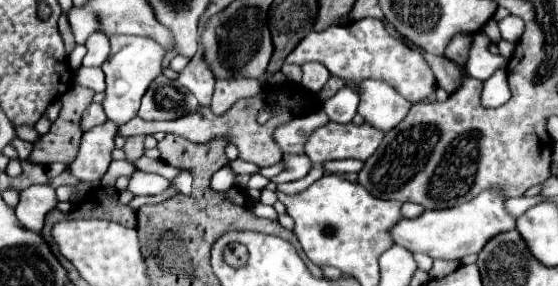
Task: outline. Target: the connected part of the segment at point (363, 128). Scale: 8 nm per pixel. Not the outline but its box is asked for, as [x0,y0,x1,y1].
[277,121,385,195]

